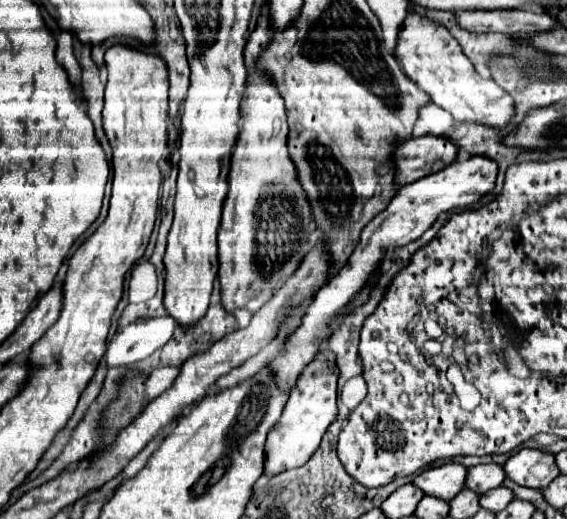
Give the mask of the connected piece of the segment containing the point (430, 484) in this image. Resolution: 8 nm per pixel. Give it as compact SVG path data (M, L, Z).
M446 463L442 467L432 467L422 471L414 477L412 485L418 487L424 495L450 501L460 489L462 481L466 479L466 467L456 463Z

